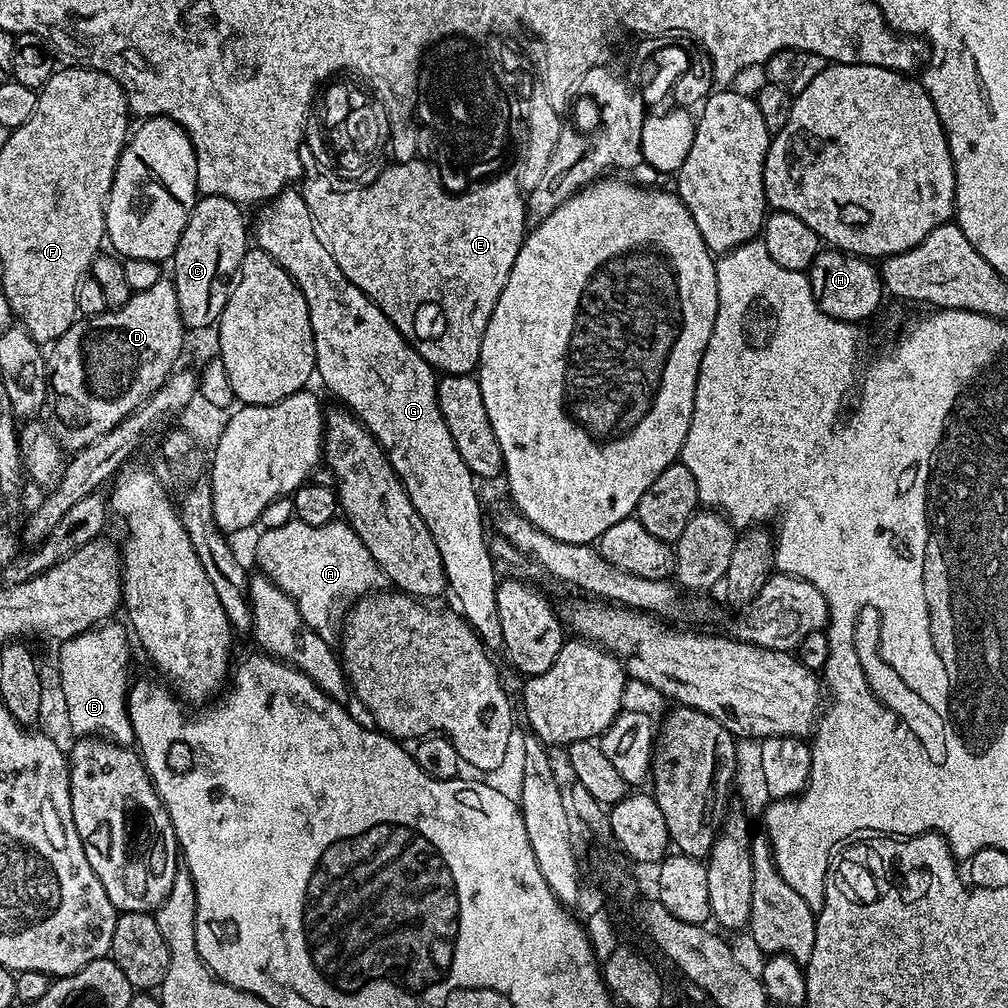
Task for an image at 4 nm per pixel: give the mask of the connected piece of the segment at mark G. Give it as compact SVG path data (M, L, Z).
M289 186L257 212L260 213L256 216L255 243L266 254L270 254L270 258L274 258L278 266L287 270L306 298L316 347L315 375L318 380L320 376L321 382L340 399L337 401L358 417L366 431L380 443L381 450L398 474L414 510L418 510L422 522L426 522L426 530L430 530L434 546L438 546L438 554L444 563L447 591L450 594L452 592L456 599L455 607L460 615L477 632L485 648L503 649L502 622L498 622L496 613L497 565L488 553L489 539L484 536L486 516L480 513L480 496L476 493L478 480L472 475L466 462L462 462L462 454L458 454L458 446L454 446L454 438L450 438L450 430L440 413L436 397L437 373L432 365L427 364L408 345L401 332L388 321L386 314L382 314L380 307L344 277L338 262L334 262L330 250L316 230L316 223L306 206L303 191Z

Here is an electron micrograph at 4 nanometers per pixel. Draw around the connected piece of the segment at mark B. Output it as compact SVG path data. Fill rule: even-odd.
M105 622L94 628L87 628L82 634L71 636L63 641L60 648L60 692L64 695L64 704L68 707L68 724L77 733L77 737L99 736L114 744L135 745L136 735L128 713L128 659L132 652L128 649L130 632L123 623Z

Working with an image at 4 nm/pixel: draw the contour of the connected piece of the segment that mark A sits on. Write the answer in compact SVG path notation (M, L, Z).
M290 519L282 526L276 526L268 529L263 529L256 542L256 548L254 550L256 554L256 564L263 575L269 576L274 582L274 586L278 586L282 589L287 596L298 606L298 614L302 614L302 622L306 622L306 626L310 626L316 633L320 635L324 640L332 642L337 639L338 636L338 616L336 620L336 612L343 613L345 609L349 607L353 602L360 599L361 596L367 596L377 590L383 589L386 584L386 577L382 569L379 568L378 562L374 560L370 550L366 549L366 544L362 542L357 536L357 532L347 525L345 521L335 520L330 523L323 523L322 526L307 525L306 522L302 522L298 519Z

